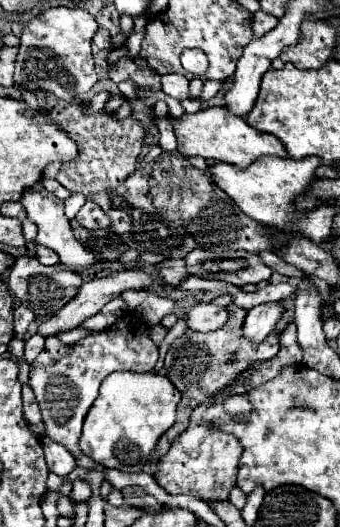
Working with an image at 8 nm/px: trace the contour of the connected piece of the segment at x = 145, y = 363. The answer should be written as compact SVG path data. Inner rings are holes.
M125 313L111 327L103 331L89 333L81 341L69 345L69 351L61 359L53 359L47 349L43 349L31 363L29 383L39 403L45 433L55 443L61 443L73 457L83 455L79 447L83 419L99 393L101 381L111 371L151 371L157 363L157 345L149 339L149 325L145 325L135 315Z

